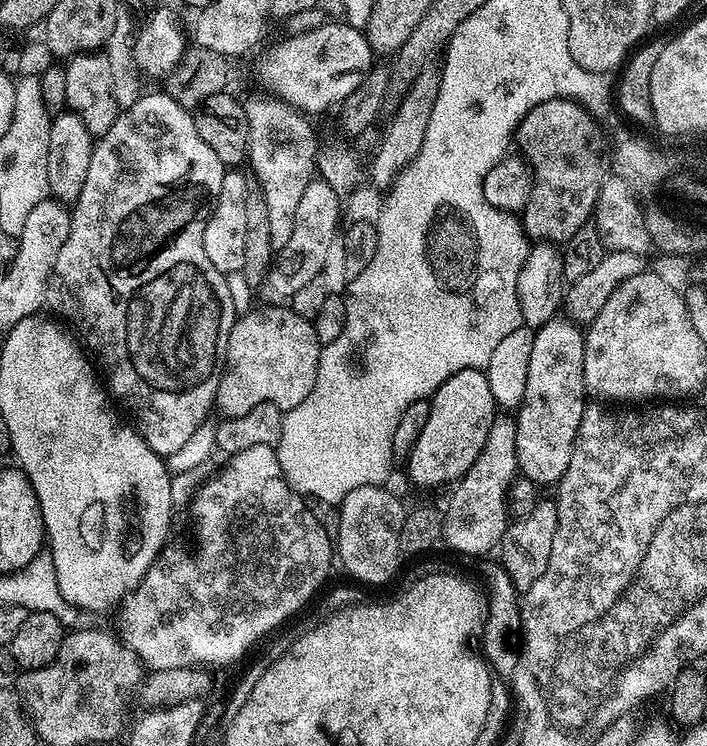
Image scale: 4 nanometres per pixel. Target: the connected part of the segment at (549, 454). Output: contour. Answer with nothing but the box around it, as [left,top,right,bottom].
[515,318,585,486]

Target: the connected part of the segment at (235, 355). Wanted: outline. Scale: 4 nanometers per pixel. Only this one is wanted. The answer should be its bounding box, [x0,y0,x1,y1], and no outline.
[215,304,321,418]

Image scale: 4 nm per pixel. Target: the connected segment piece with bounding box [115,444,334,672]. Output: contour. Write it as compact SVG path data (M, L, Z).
M271 444L250 446L250 450L242 450L238 454L227 457L223 462L225 463L224 469L213 480L206 481L197 490L196 497L192 500L192 528L196 531L196 556L184 548L166 546L157 556L156 561L152 563L150 570L146 570L146 574L138 587L128 593L118 605L120 617L116 620L117 629L115 628L115 631L118 633L121 642L140 660L141 665L153 672L209 666L208 664L232 664L235 660L242 659L267 632L270 632L269 634L275 633L283 620L289 619L288 621L291 621L297 614L303 613L313 603L317 593L329 583L329 581L327 582L328 571L332 568L332 560L334 564L333 537L330 532L328 534L327 530L324 529L323 522L318 517L312 516L316 515L313 509L304 505L305 497L295 492L286 482L275 447Z

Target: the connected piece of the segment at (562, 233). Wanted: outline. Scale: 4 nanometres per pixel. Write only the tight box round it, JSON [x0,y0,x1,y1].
[514,98,610,241]

